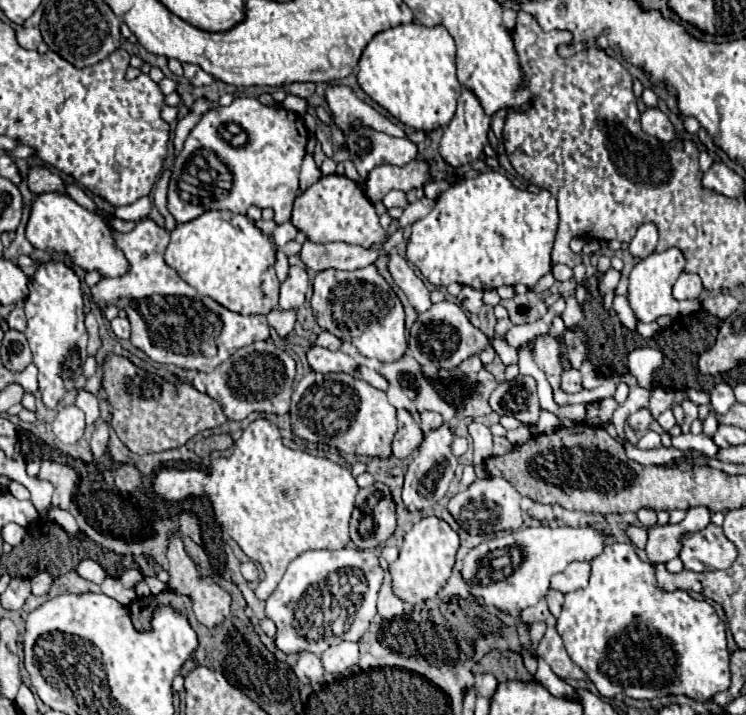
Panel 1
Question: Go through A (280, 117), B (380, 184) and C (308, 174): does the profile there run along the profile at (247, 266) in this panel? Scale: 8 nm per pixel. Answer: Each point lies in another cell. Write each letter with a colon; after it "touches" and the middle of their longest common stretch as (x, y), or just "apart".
A: touches (212, 209)
B: apart
C: apart

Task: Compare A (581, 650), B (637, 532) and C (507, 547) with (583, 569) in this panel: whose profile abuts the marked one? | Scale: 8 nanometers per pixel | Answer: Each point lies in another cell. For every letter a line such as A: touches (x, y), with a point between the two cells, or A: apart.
A: touches (586, 585)
B: apart
C: touches (565, 568)

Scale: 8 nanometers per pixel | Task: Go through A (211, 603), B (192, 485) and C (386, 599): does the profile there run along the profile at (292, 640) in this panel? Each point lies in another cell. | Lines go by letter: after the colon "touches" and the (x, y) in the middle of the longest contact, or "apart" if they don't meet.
A: apart
B: touches (299, 555)
C: touches (380, 585)

